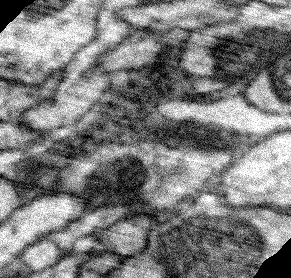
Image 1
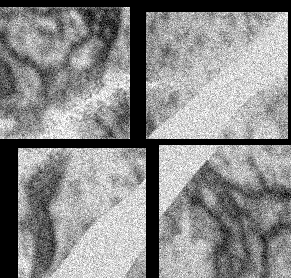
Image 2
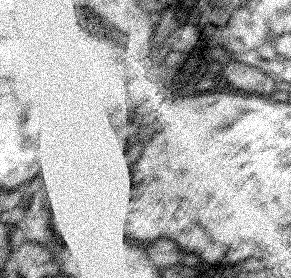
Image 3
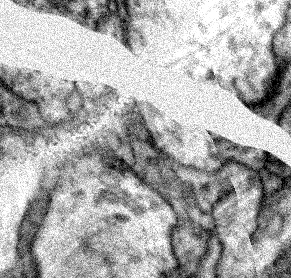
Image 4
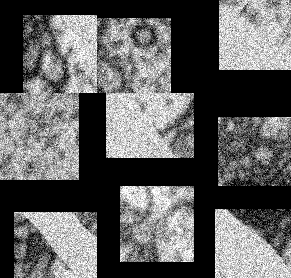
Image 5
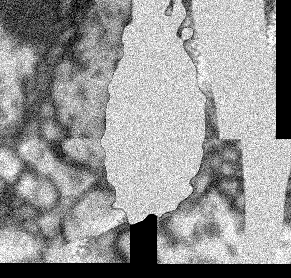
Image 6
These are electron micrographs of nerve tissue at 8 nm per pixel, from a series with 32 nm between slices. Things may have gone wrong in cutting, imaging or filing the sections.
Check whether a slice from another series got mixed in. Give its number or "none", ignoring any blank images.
1

